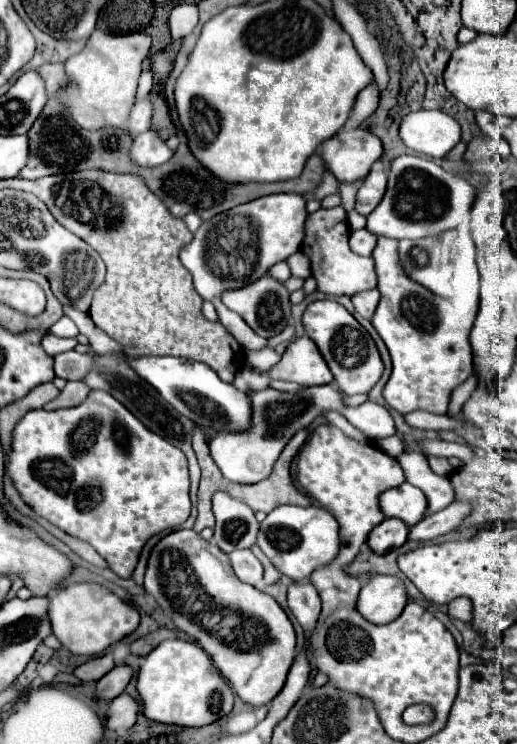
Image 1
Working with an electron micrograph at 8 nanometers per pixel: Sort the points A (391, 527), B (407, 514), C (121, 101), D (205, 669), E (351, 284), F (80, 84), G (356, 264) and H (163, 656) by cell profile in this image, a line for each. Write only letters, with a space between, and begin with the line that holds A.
A
B
C F
D H
E G

